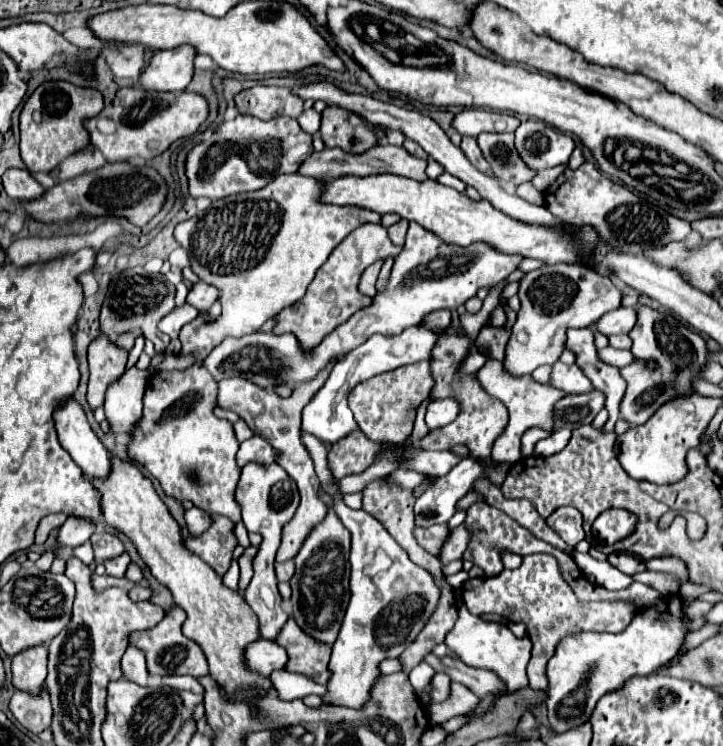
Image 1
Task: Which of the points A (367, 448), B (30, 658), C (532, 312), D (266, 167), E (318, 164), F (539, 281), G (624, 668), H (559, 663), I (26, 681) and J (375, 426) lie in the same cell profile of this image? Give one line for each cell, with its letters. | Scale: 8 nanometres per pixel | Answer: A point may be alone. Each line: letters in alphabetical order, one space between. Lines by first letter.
A
B I
C F
D
E
G H
J

